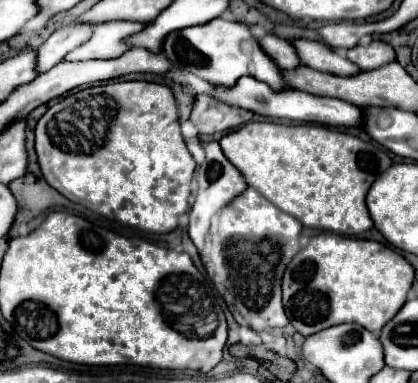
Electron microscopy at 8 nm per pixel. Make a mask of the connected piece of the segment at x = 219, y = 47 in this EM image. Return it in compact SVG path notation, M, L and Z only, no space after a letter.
M221 17L199 25L199 27L187 27L181 31L173 31L167 41L165 41L167 51L175 51L173 59L179 69L185 69L203 81L211 83L213 87L231 87L235 85L241 77L249 75L255 77L257 81L263 81L271 85L279 93L279 89L291 89L283 77L283 71L267 53L263 53L259 41L251 35L249 27L245 23L237 21L225 21Z

